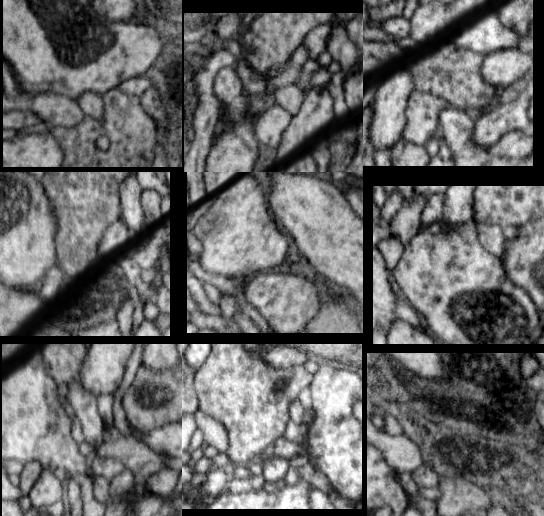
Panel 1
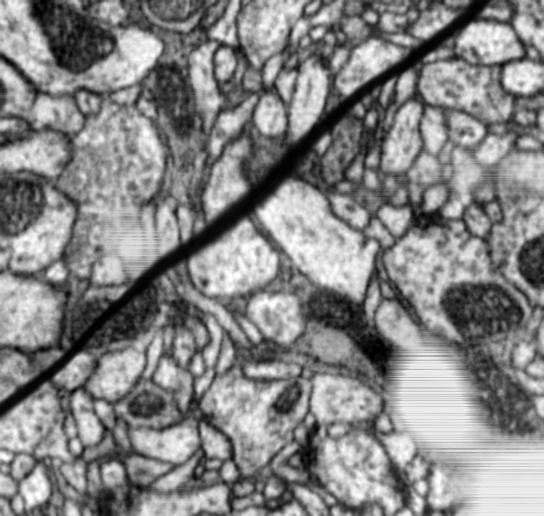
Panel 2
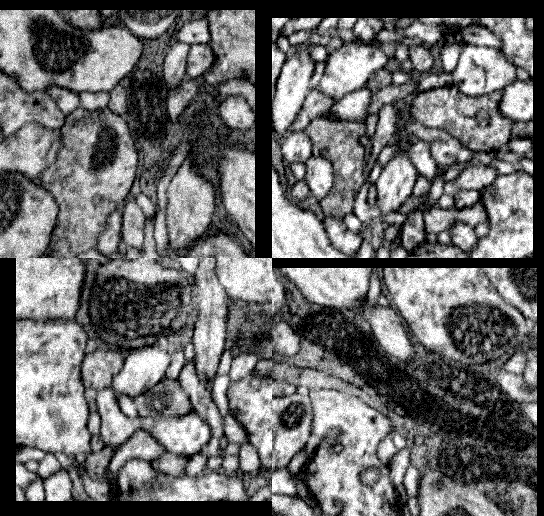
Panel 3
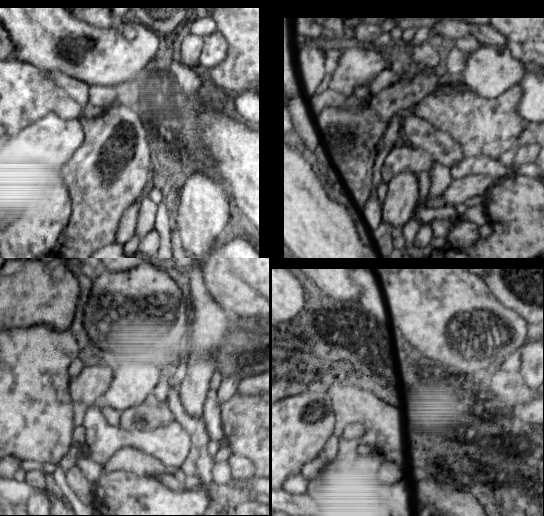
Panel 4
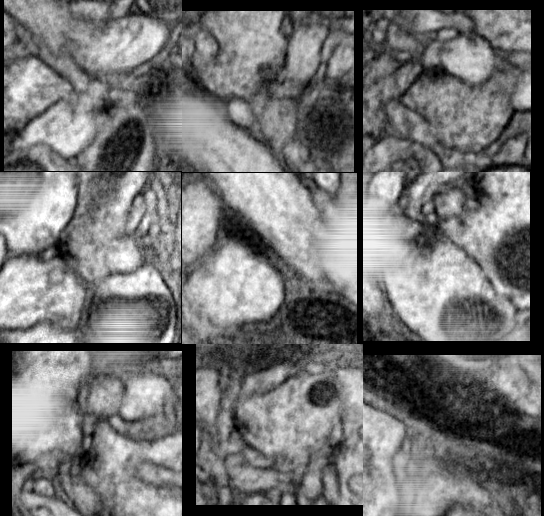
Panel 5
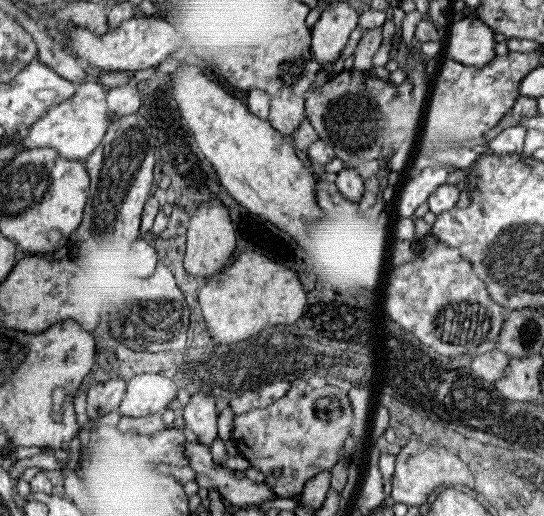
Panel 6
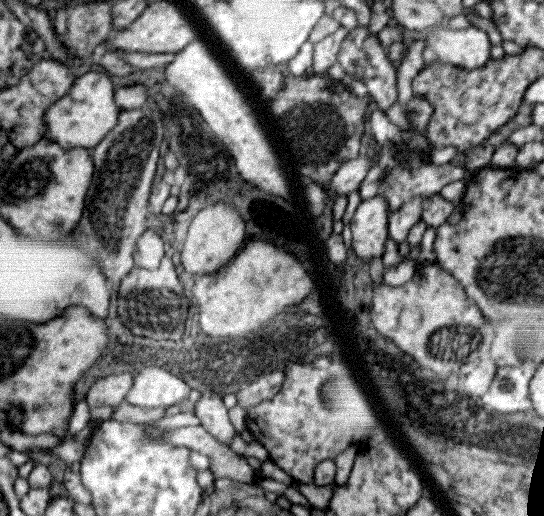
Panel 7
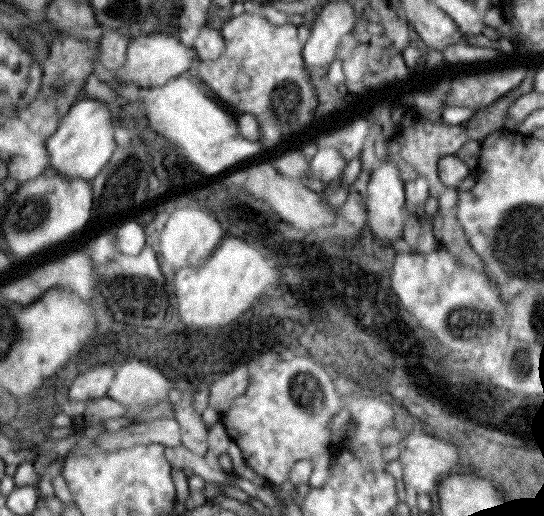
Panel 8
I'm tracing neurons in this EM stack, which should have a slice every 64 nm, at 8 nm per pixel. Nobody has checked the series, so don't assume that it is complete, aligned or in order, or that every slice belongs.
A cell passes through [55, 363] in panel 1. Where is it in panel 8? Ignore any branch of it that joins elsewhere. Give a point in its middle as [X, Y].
[97, 384]

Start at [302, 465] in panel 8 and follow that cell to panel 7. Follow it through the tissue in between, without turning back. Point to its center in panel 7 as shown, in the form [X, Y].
[325, 473]

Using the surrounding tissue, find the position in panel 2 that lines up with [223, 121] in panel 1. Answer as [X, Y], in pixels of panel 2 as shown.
[224, 112]

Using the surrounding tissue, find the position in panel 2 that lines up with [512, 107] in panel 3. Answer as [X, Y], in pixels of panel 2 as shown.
[515, 80]

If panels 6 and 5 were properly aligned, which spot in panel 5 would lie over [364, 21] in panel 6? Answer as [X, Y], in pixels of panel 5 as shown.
[337, 28]

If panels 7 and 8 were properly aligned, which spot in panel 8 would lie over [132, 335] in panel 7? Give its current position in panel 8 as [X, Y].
[113, 324]

